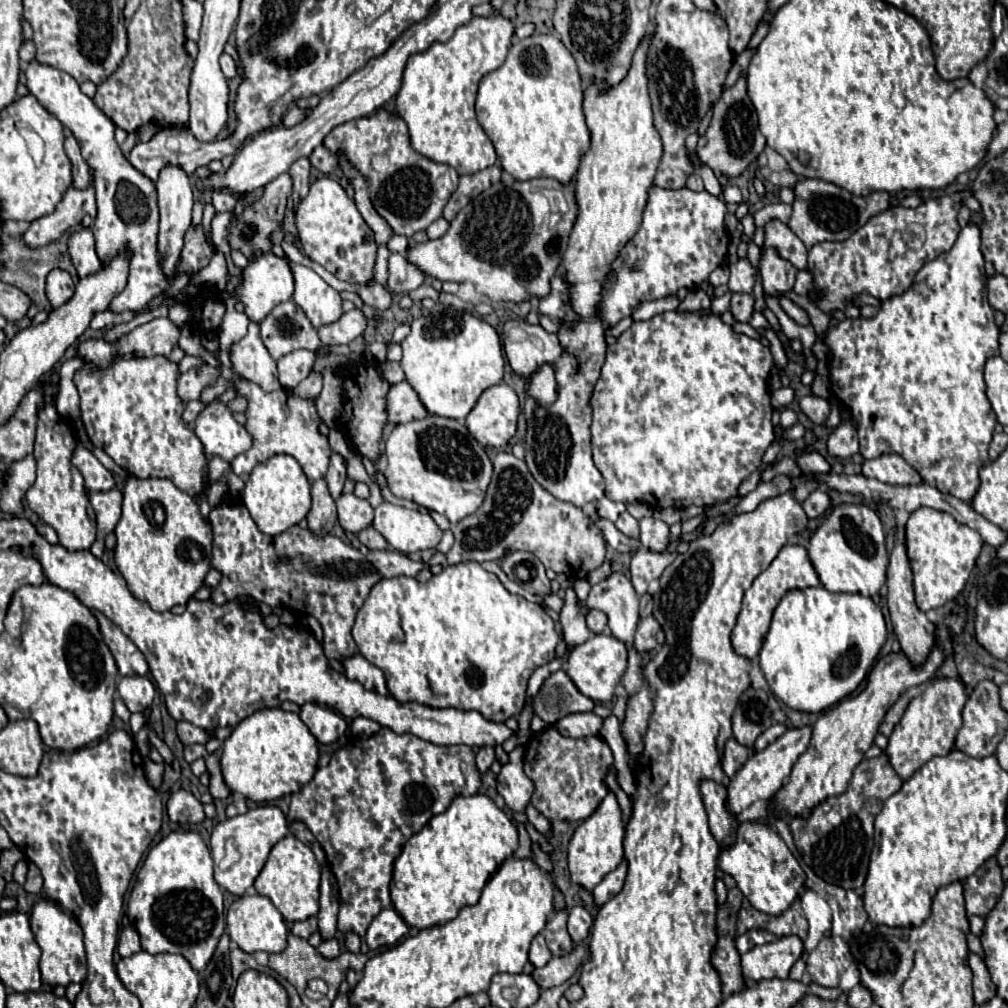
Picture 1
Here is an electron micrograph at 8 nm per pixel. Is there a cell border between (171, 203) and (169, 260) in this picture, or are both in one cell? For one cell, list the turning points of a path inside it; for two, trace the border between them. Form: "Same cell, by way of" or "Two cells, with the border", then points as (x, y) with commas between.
Same cell, by way of (174, 230)

